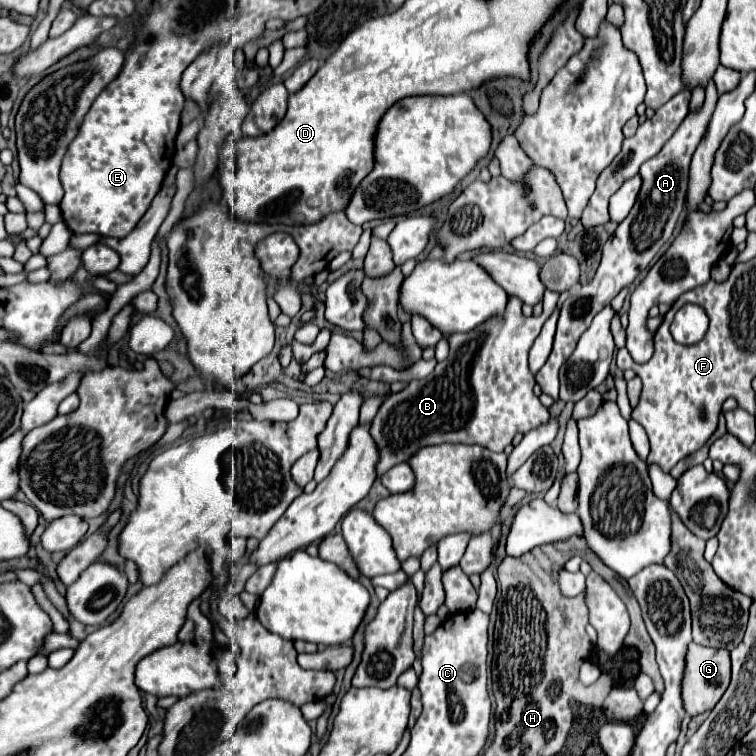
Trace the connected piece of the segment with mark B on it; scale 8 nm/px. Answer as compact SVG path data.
M510 297L508 311L500 319L490 319L490 323L484 323L484 327L476 327L476 331L468 331L468 335L450 335L450 355L446 361L436 365L432 375L420 381L410 381L398 393L388 393L370 423L370 435L380 453L380 459L376 463L378 479L394 465L412 459L422 447L464 443L482 445L490 451L504 451L504 447L512 443L516 433L528 433L530 429L548 421L550 411L534 395L532 389L536 381L528 369L528 351L539 335L544 321L544 313L540 317L524 317L520 301Z

